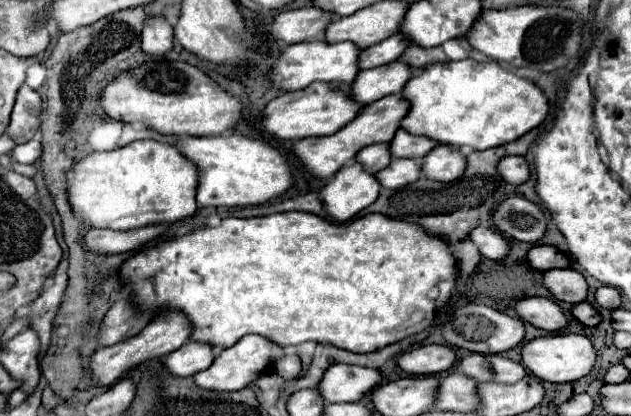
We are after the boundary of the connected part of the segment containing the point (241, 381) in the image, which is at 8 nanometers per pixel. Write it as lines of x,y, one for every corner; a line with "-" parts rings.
246,335
234,347
222,349
222,353
214,359
212,367
196,373
194,381
202,389
240,391
250,383
254,383
266,369
270,369
272,361
278,359
278,355
284,355
284,349
278,347
278,343
270,343
270,339
262,339
262,335

